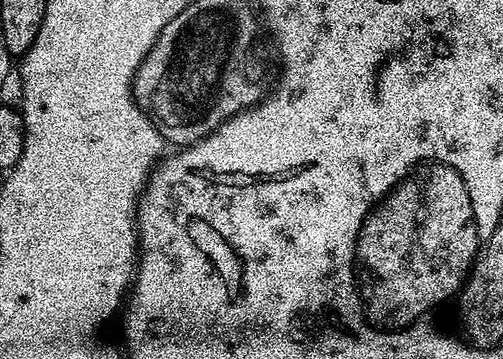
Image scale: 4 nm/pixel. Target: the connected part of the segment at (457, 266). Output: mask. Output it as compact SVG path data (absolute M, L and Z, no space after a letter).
M424 166L413 171L369 212L362 235L356 240L358 287L365 316L386 332L403 332L423 321L427 317L424 315L435 306L436 296L444 300L448 292L455 293L467 281L481 236L472 217L472 197L455 168Z

